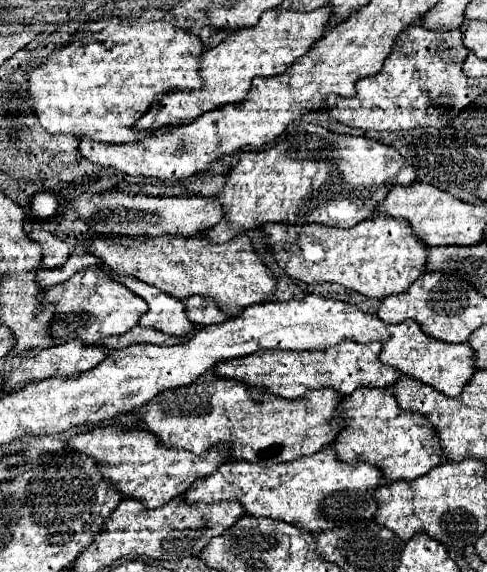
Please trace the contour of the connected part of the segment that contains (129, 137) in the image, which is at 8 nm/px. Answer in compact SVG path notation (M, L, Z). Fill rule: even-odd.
M165 21L139 23L129 27L111 25L109 29L87 35L79 43L71 43L59 49L45 65L33 69L29 73L29 99L37 119L49 133L67 133L75 137L87 135L105 143L135 143L155 135L155 131L137 131L133 125L145 115L145 111L149 111L159 93L201 87L203 79L199 75L199 59L203 51L205 45L197 35Z

